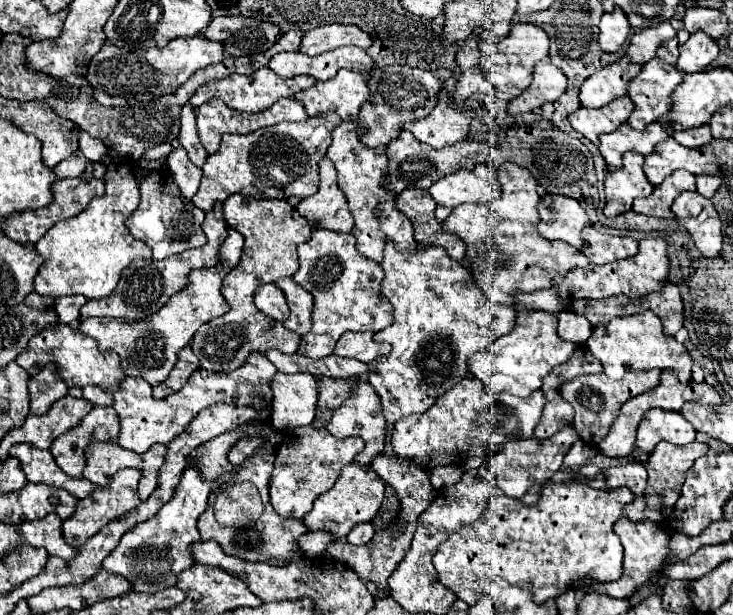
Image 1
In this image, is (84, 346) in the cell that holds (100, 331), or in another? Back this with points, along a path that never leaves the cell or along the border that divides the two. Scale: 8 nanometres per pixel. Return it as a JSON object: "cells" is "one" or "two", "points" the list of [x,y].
{"cells":"two","points":[[73,325],[79,333],[94,339],[97,342],[99,351],[103,353],[114,351],[117,353],[126,376]]}

